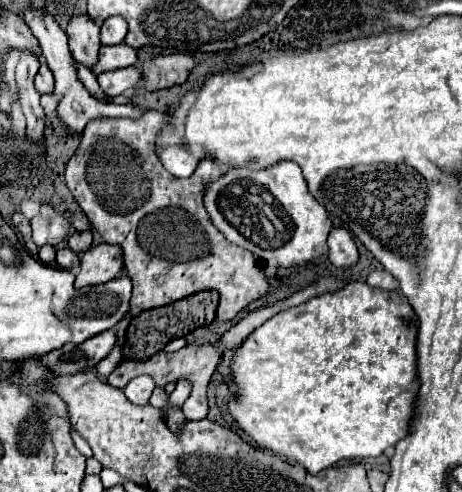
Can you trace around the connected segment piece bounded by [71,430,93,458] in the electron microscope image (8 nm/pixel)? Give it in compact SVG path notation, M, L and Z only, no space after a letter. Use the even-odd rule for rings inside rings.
M71 430L71 436L76 448L86 457L90 458L93 456L92 449L90 448L87 441L79 435L76 431Z

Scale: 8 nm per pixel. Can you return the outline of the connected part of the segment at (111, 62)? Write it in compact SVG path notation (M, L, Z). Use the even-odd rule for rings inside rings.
M118 44L118 46L102 46L100 48L100 60L94 66L94 74L102 74L102 72L110 72L110 70L120 70L120 68L128 68L134 66L138 62L138 54L134 48L126 46L126 44Z

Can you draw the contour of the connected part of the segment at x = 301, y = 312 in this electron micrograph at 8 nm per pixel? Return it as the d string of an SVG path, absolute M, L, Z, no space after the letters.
M350 282L342 290L334 294L322 294L316 296L300 306L294 306L286 312L280 312L266 320L260 328L256 328L244 344L234 352L234 358L230 362L230 374L234 380L234 386L238 388L238 396L234 396L228 402L230 416L238 422L238 426L258 444L262 450L270 450L278 456L284 456L288 460L294 460L302 464L310 474L318 474L320 470L332 466L338 460L344 458L364 458L364 456L380 456L388 446L394 446L398 440L402 440L408 434L410 418L414 414L414 398L418 392L416 382L416 334L418 334L418 318L404 298L400 290L388 292L368 286L366 282Z

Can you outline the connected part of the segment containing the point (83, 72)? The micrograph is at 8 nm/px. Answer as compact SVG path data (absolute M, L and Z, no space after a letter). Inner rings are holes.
M76 62L78 79L84 84L89 93L102 102L108 102L108 96L100 88L96 76L83 64Z

